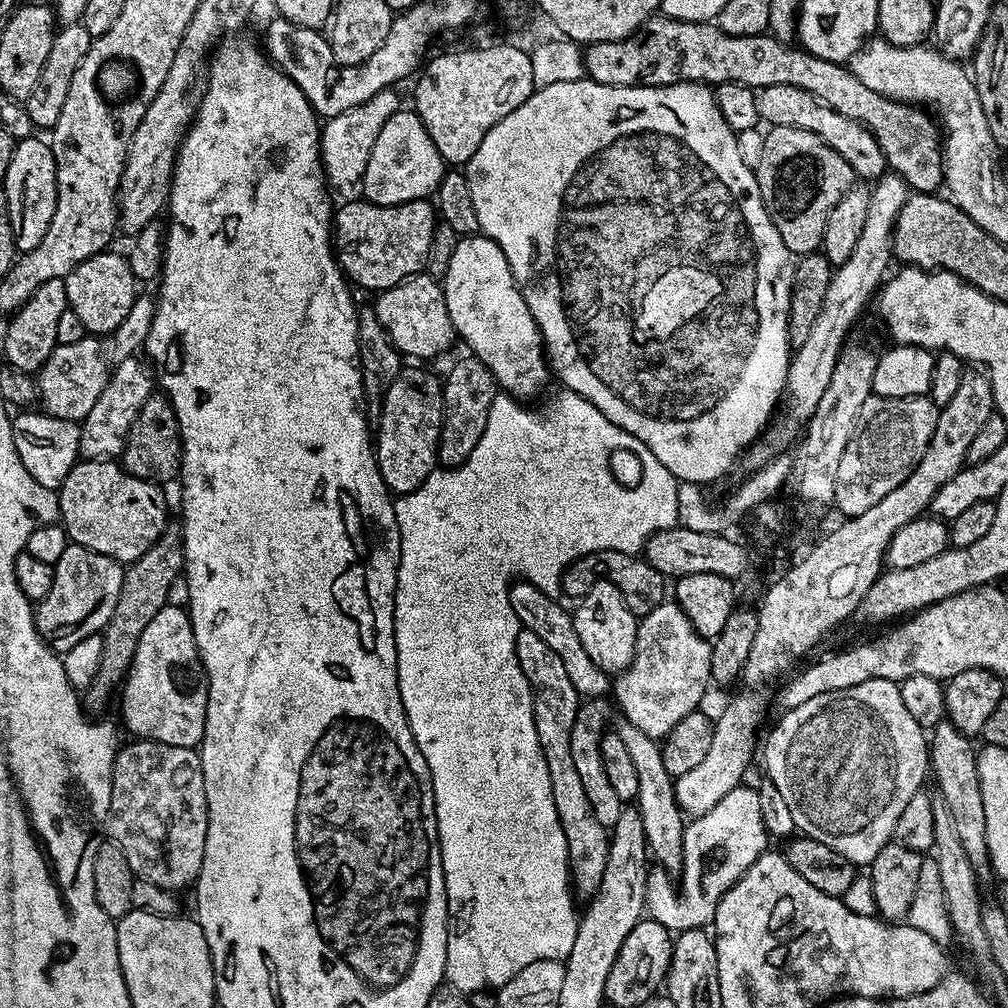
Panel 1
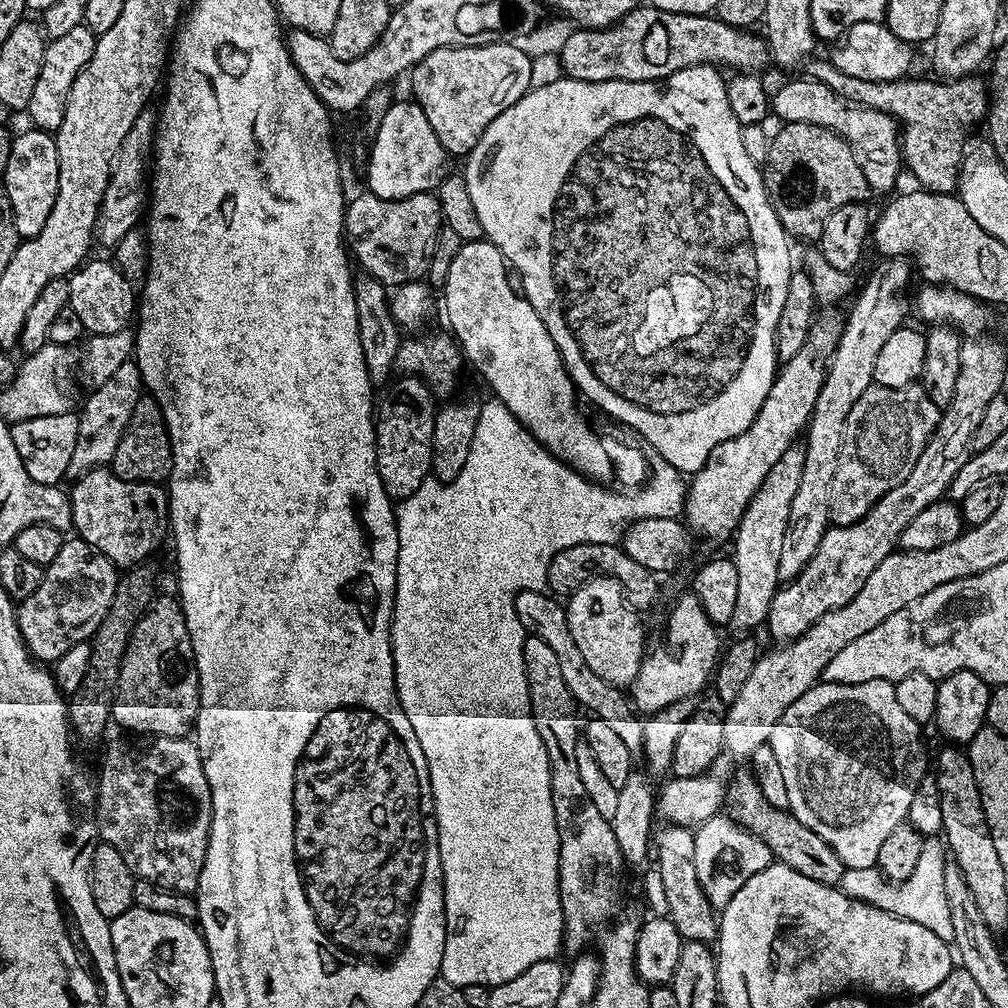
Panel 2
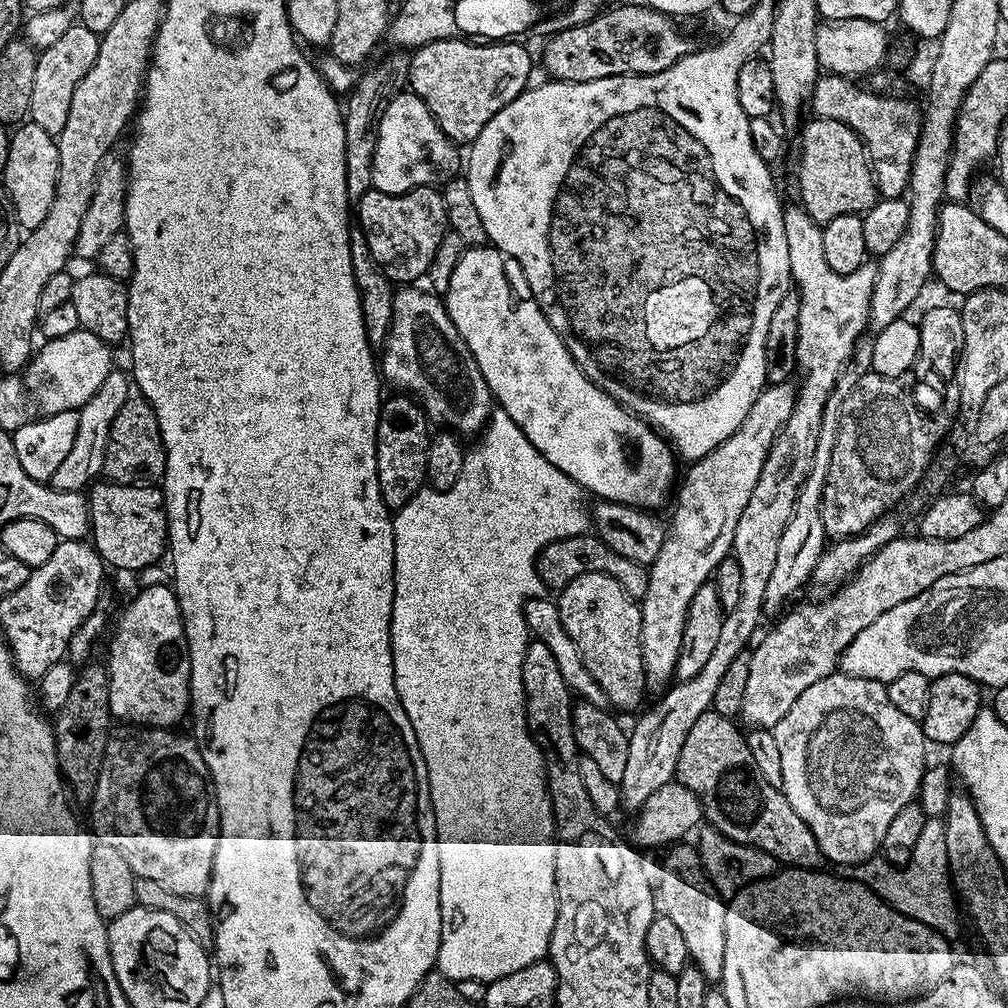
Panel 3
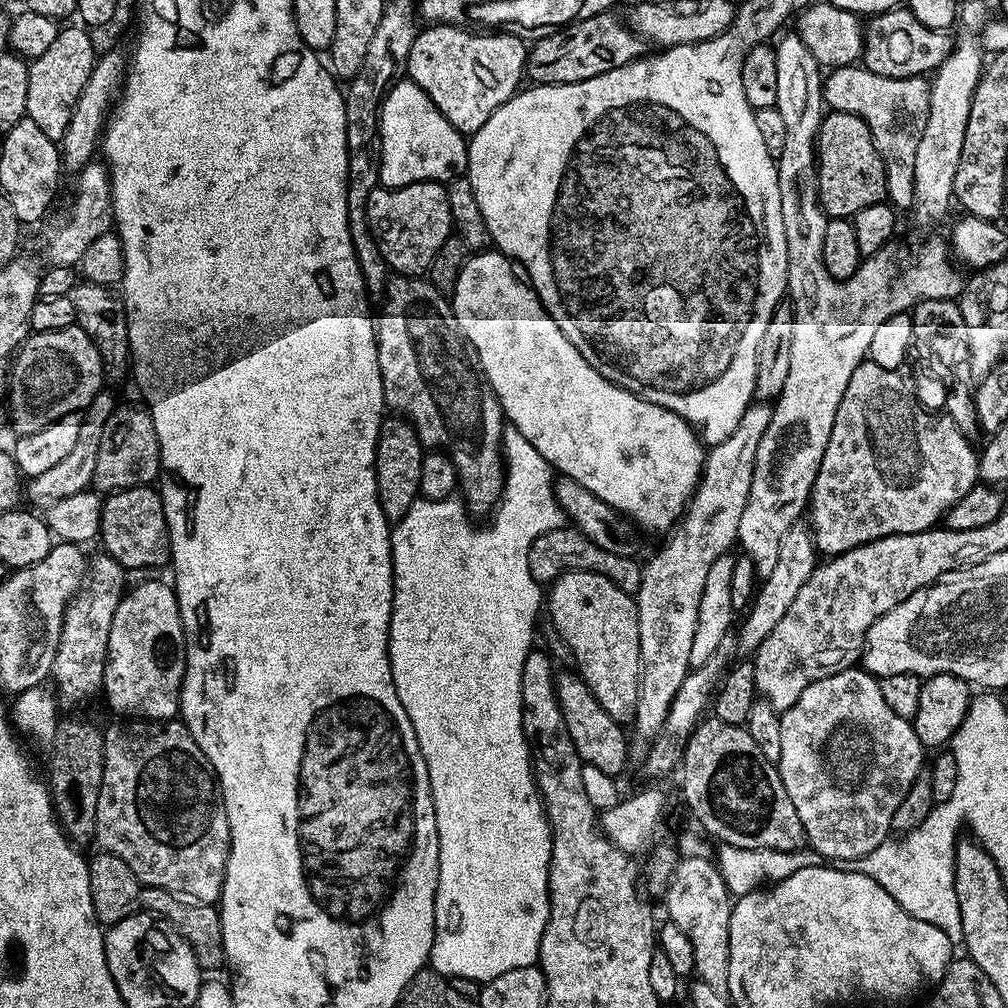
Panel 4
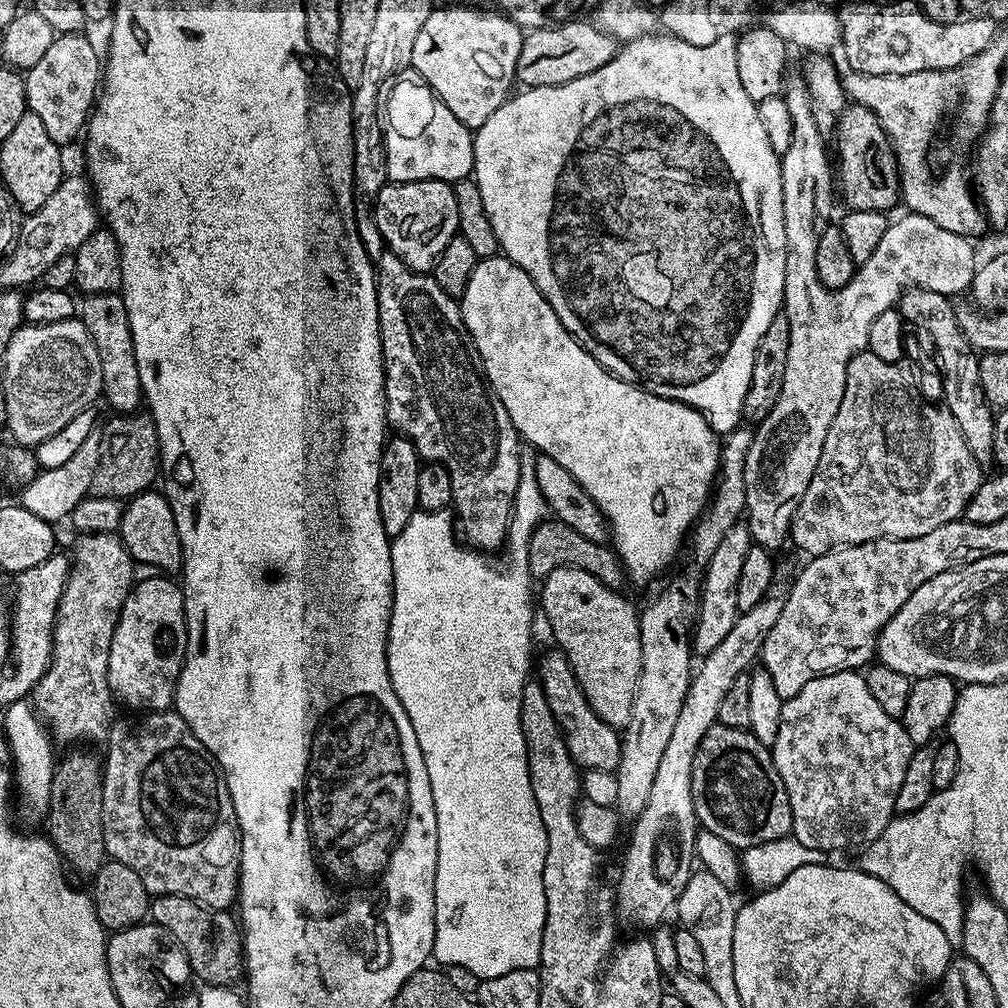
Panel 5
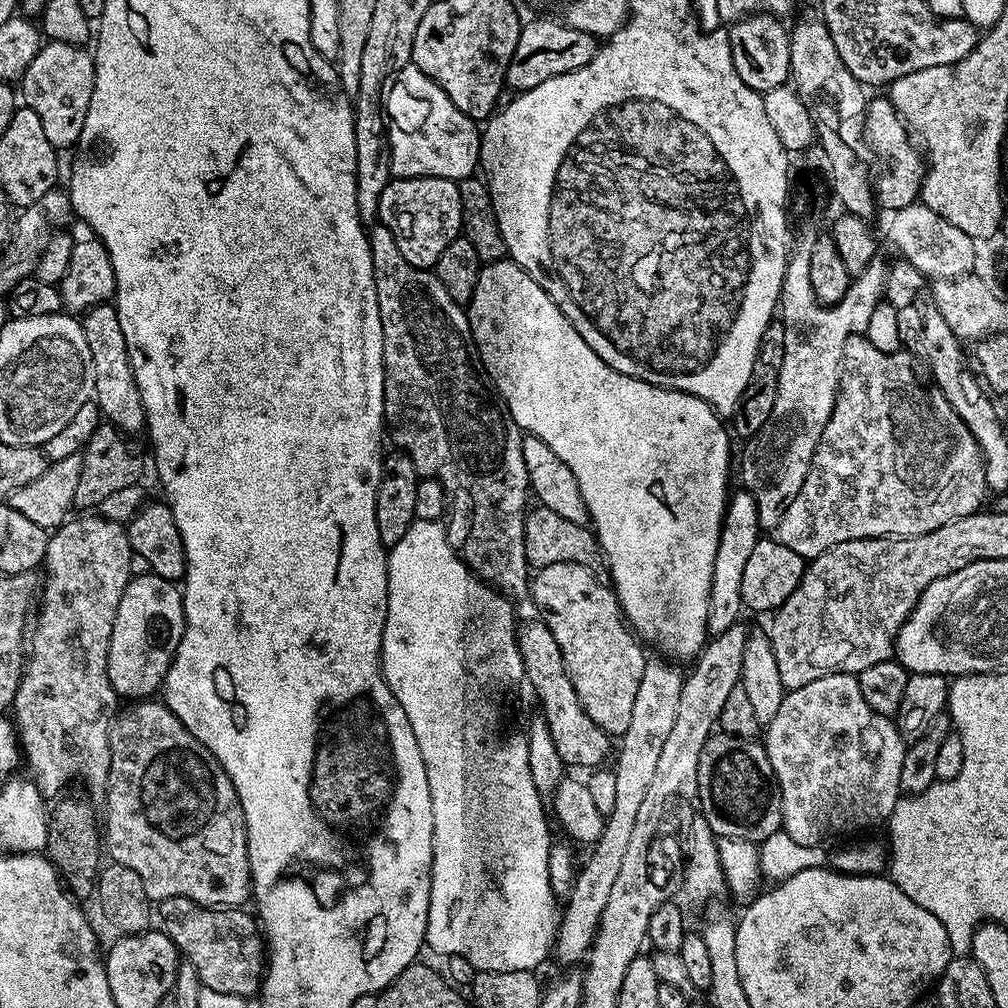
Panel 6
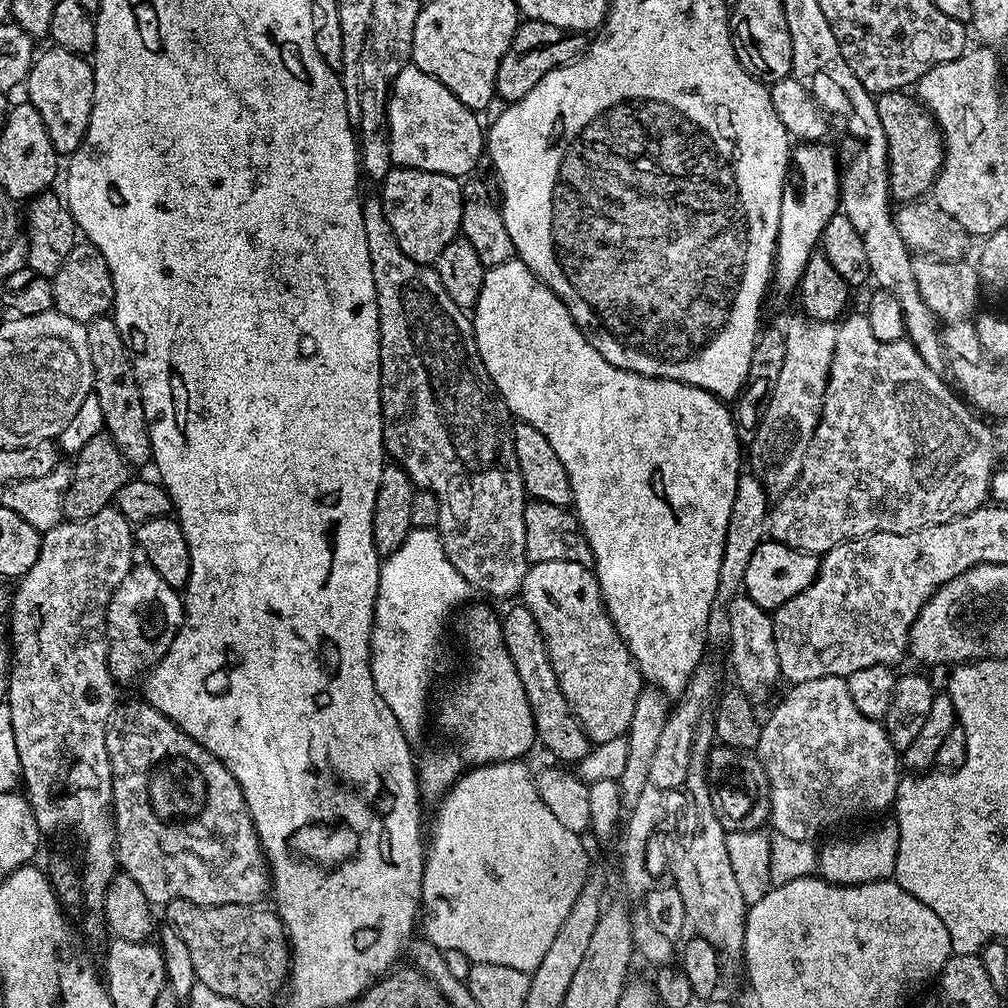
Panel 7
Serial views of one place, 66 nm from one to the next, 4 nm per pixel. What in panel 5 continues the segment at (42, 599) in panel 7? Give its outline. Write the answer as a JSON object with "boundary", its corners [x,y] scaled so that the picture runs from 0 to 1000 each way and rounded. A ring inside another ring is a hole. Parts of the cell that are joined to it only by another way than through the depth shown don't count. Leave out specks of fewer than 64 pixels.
{"boundary":[[[88,528],[78,533],[79,537],[72,542],[69,547],[69,563],[67,565],[67,576],[62,585],[62,591],[56,602],[56,616],[52,622],[52,652],[48,657],[48,664],[42,669],[42,673],[32,684],[30,688],[30,697],[35,703],[37,710],[46,719],[53,735],[67,738],[63,740],[75,740],[78,734],[99,734],[99,736],[106,735],[107,724],[111,721],[113,707],[111,707],[111,698],[113,699],[113,691],[109,681],[107,680],[107,658],[109,657],[109,637],[113,633],[113,625],[115,618],[119,612],[119,603],[125,597],[128,587],[131,586],[133,580],[129,573],[129,565],[133,559],[130,550],[125,546],[123,539],[119,537],[118,531],[109,528]]]}

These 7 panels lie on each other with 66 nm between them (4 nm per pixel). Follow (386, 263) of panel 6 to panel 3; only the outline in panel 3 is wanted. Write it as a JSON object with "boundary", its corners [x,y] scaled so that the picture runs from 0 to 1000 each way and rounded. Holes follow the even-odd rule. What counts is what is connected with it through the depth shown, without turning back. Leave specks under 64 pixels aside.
{"boundary":[[[397,284],[391,292],[391,312],[387,331],[379,343],[381,361],[379,357],[379,373],[382,378],[390,381],[392,388],[404,391],[421,407],[430,422],[440,421],[441,426],[451,427],[453,430],[475,430],[484,420],[490,404],[490,394],[484,385],[482,375],[478,375],[478,367],[470,355],[464,341],[454,331],[450,319],[446,315],[441,299],[436,293],[422,288],[417,284]]]}

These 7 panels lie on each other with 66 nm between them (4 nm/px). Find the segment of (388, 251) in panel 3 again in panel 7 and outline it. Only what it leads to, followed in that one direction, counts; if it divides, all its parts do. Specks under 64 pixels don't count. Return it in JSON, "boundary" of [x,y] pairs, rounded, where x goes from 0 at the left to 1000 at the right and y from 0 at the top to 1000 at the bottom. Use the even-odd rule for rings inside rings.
{"boundary":[[[390,165],[383,173],[379,187],[381,190],[376,191],[376,196],[381,202],[383,220],[387,220],[387,228],[391,228],[395,244],[399,244],[399,252],[403,252],[403,256],[411,256],[411,260],[416,262],[432,263],[442,240],[457,233],[457,180],[451,175],[434,171]]]}

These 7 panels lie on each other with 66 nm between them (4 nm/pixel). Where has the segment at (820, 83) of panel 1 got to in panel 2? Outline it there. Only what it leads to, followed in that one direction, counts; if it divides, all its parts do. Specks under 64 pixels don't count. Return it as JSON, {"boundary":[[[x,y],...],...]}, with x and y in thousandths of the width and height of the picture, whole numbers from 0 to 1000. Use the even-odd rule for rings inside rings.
{"boundary":[[[636,6],[621,14],[612,24],[604,28],[572,27],[560,40],[560,45],[554,49],[554,57],[559,67],[559,74],[565,79],[577,81],[605,81],[620,79],[621,81],[641,81],[649,79],[658,81],[665,73],[673,69],[688,67],[693,63],[719,65],[723,63],[726,69],[736,71],[757,72],[758,66],[763,66],[762,42],[757,35],[746,30],[735,30],[728,26],[720,26],[709,14],[693,12],[662,12],[650,6]],[[824,59],[801,61],[801,74],[805,78],[823,85],[835,97],[855,107],[878,111],[895,128],[895,163],[905,170],[912,186],[918,190],[947,191],[952,168],[958,150],[956,138],[968,122],[980,113],[979,82],[971,74],[953,75],[943,82],[928,83],[925,79],[876,79],[863,81],[855,77],[843,77],[825,64]],[[944,83],[944,84],[940,84]]]}

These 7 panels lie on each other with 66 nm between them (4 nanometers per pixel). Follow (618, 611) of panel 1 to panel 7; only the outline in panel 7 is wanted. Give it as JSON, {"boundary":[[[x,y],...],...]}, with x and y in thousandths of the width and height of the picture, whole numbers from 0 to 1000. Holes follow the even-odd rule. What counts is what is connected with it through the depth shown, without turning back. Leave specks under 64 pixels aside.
{"boundary":[[[534,558],[525,563],[520,579],[516,582],[516,591],[518,598],[534,616],[534,621],[542,633],[548,660],[554,669],[555,680],[562,688],[562,694],[565,696],[567,706],[575,713],[583,733],[588,739],[593,739],[605,736],[605,732],[620,729],[629,712],[633,688],[641,682],[641,676],[635,670],[631,654],[609,621],[599,599],[599,591],[595,587],[595,579],[591,576],[590,566],[573,558]]]}

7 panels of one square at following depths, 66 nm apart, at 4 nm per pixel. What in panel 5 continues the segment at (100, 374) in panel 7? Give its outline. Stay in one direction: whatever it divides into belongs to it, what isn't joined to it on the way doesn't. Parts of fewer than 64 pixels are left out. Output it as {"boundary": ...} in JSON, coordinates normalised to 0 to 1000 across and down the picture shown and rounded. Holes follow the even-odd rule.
{"boundary":[[[118,290],[80,293],[75,304],[75,313],[81,319],[85,331],[89,331],[89,339],[93,339],[93,347],[101,363],[101,397],[111,404],[112,410],[134,410],[138,401],[140,404],[141,390],[137,359],[133,355],[133,339],[129,331],[129,315],[125,312],[122,294]]]}

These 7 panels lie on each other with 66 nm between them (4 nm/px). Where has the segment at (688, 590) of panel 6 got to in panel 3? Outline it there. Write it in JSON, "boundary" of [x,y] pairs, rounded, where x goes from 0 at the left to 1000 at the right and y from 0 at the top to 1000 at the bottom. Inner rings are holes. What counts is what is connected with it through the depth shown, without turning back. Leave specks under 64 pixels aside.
{"boundary":[[[465,245],[458,252],[454,264],[450,264],[442,291],[446,315],[470,351],[491,400],[502,411],[506,411],[508,418],[515,423],[532,447],[538,449],[548,463],[562,470],[566,479],[578,484],[580,489],[587,491],[588,488],[588,493],[625,500],[629,504],[655,506],[651,504],[657,503],[662,496],[664,499],[673,476],[668,441],[642,417],[624,409],[608,393],[598,389],[588,377],[581,375],[531,298],[512,298],[508,282],[500,271],[500,261],[501,255],[491,245]],[[623,443],[631,447],[628,460],[623,453]]]}

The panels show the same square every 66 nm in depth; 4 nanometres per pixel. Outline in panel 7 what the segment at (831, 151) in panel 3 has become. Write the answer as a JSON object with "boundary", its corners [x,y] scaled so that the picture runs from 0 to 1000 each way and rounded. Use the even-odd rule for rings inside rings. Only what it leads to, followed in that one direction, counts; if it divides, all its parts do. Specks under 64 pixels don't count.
{"boundary":[[[900,90],[874,91],[868,96],[871,117],[875,121],[875,129],[881,142],[881,180],[885,186],[886,195],[893,200],[909,200],[914,197],[917,189],[924,188],[929,175],[937,163],[937,134],[929,124],[929,118],[908,94]]]}

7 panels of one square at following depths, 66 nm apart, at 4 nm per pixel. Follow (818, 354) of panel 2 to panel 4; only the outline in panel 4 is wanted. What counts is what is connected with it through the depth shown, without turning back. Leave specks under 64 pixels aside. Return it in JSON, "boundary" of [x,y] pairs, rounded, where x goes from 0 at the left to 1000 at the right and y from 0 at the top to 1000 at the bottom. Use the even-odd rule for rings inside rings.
{"boundary":[[[747,399],[736,411],[732,423],[728,423],[728,431],[720,435],[720,438],[712,438],[701,445],[698,454],[698,464],[694,467],[694,477],[690,480],[690,485],[687,488],[687,493],[683,496],[683,502],[679,506],[679,511],[671,517],[669,523],[662,529],[659,541],[644,554],[643,560],[638,561],[635,568],[635,583],[629,592],[631,604],[633,605],[633,641],[635,642],[635,680],[633,681],[633,700],[631,701],[631,713],[629,723],[639,736],[650,734],[661,716],[661,708],[665,708],[665,700],[669,696],[669,688],[673,688],[673,681],[682,673],[685,666],[685,640],[688,637],[688,621],[692,621],[692,597],[696,597],[696,581],[700,581],[700,569],[704,566],[704,562],[712,558],[714,552],[723,551],[731,539],[732,518],[736,514],[736,506],[740,506],[740,494],[744,494],[744,474],[748,472],[748,454],[752,450],[752,438],[756,438],[756,431],[760,431],[760,423],[764,423],[766,405],[758,399]]]}

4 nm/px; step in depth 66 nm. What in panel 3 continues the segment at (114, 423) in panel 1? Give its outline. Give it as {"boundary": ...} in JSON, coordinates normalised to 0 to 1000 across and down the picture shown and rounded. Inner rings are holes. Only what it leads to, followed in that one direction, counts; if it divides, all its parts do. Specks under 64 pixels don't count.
{"boundary":[[[112,367],[105,375],[105,379],[101,379],[101,383],[97,383],[97,387],[93,387],[91,394],[77,407],[79,418],[77,431],[73,435],[73,443],[59,460],[58,466],[54,466],[50,477],[51,483],[57,484],[60,488],[77,488],[86,485],[100,471],[109,435],[109,423],[113,415],[117,415],[117,407],[121,407],[121,403],[127,398],[129,392],[127,381],[129,385],[129,373],[126,368]]]}

